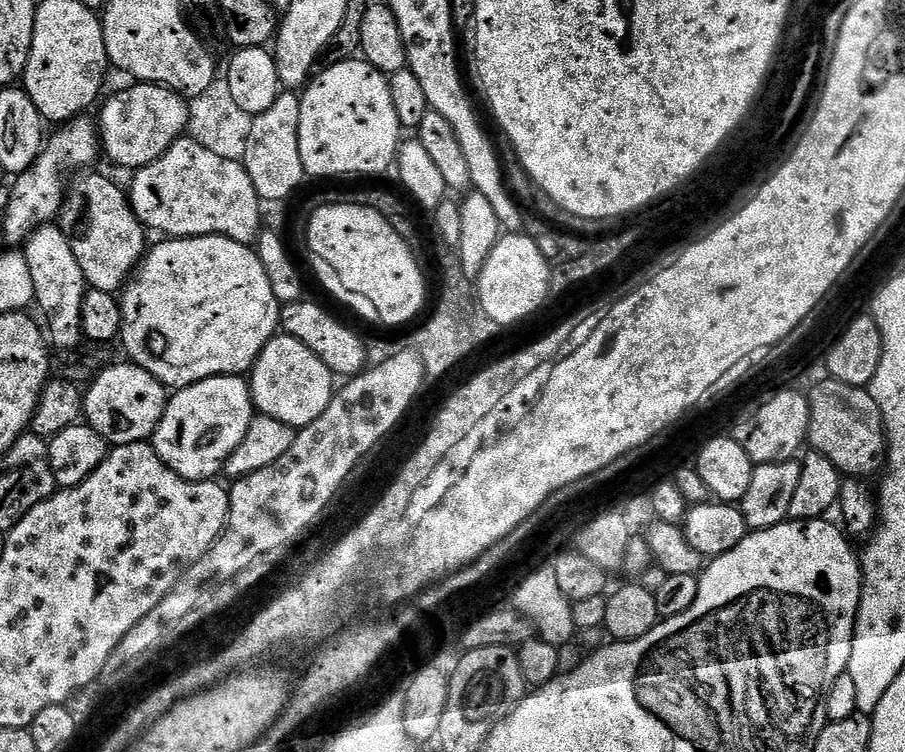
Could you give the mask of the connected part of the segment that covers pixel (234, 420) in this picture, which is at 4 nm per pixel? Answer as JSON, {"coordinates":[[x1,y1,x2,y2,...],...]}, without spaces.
{"coordinates":[[236,374,211,376,177,389,167,399,163,417,150,442,167,468,187,480,214,478,223,471,231,453,241,445,248,428,254,424,250,384,247,379,240,379,244,378]]}

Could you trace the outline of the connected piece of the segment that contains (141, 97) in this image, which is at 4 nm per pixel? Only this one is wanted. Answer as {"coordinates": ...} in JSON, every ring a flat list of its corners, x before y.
{"coordinates":[[136,82,112,95,98,119,100,144,104,153,120,166,139,170,156,161,188,127,187,99,163,84]]}

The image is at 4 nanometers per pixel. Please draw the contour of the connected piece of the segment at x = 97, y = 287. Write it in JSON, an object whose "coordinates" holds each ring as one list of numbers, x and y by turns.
{"coordinates":[[84,176,73,188,71,185,67,189,58,213,58,225,70,242,70,249,77,258,87,287,98,292,119,293,146,252,146,243,144,244,146,229,136,216,125,189,123,192,114,181,107,180,104,176]]}

